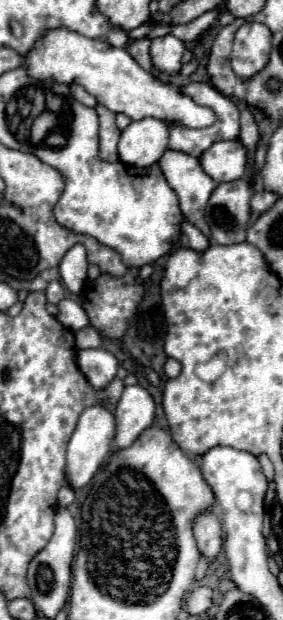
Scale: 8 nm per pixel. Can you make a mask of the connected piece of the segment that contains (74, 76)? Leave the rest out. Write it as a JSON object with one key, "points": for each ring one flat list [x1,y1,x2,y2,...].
{"points":[[66,28,44,32,44,36,36,40,28,54,24,54,24,68,36,80,52,80,68,86,80,84,98,100,98,104,112,112,122,112,132,120,152,116,164,122,182,122,188,128,206,128,216,122,216,116,210,108,198,106,170,82,162,82,150,76,138,66,126,48,114,48,106,40,92,40]]}

